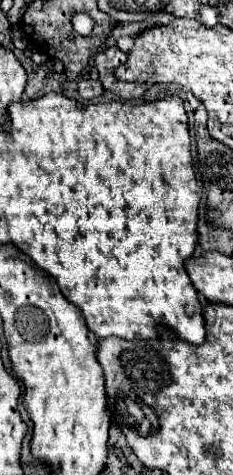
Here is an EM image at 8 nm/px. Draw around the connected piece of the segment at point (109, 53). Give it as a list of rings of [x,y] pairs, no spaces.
[[[110,46],[110,48],[104,48],[98,56],[96,56],[96,68],[100,72],[100,82],[104,86],[104,90],[112,90],[114,84],[116,84],[116,78],[114,78],[114,68],[124,64],[126,62],[126,54],[118,48],[118,46]]]

